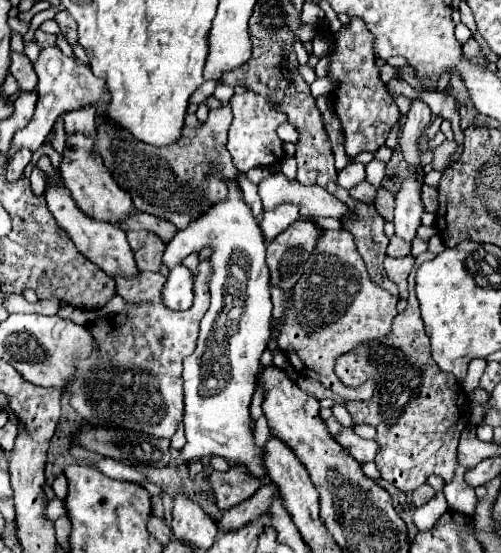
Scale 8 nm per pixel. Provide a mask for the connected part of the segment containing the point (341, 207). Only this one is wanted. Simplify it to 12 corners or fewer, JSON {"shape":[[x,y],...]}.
{"shape":[[282,172],[260,182],[264,210],[282,202],[300,216],[342,220],[352,210],[320,186],[290,182]]}

